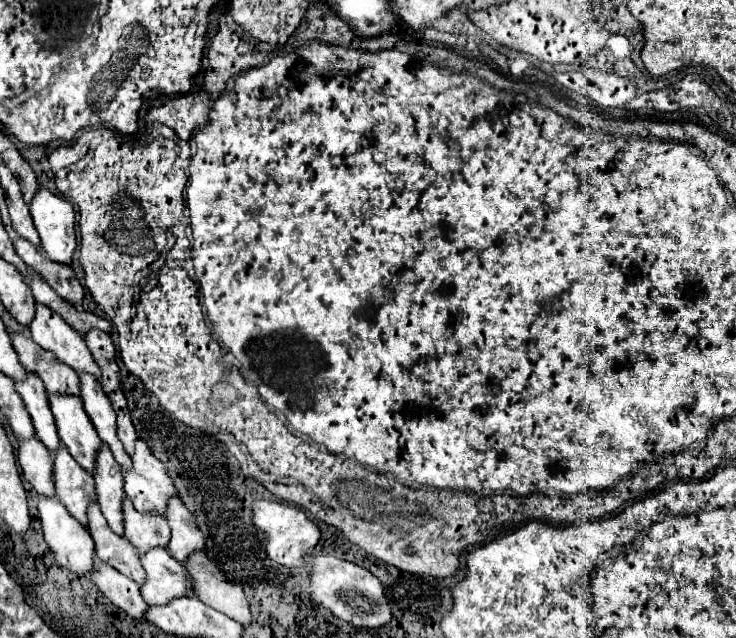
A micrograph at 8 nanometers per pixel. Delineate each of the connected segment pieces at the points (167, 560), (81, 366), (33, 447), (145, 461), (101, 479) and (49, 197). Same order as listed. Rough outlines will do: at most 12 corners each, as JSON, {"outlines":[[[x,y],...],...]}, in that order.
{"outlines":[[[165,548],[139,558],[149,606],[195,594],[191,574]],[[43,304],[31,338],[75,372],[101,378],[83,336]],[[39,440],[19,442],[25,480],[55,498],[51,454]],[[141,440],[125,492],[141,514],[165,516],[179,496]],[[107,444],[93,478],[103,516],[123,536],[123,472]],[[49,190],[29,210],[49,260],[71,266],[73,206]]]}

